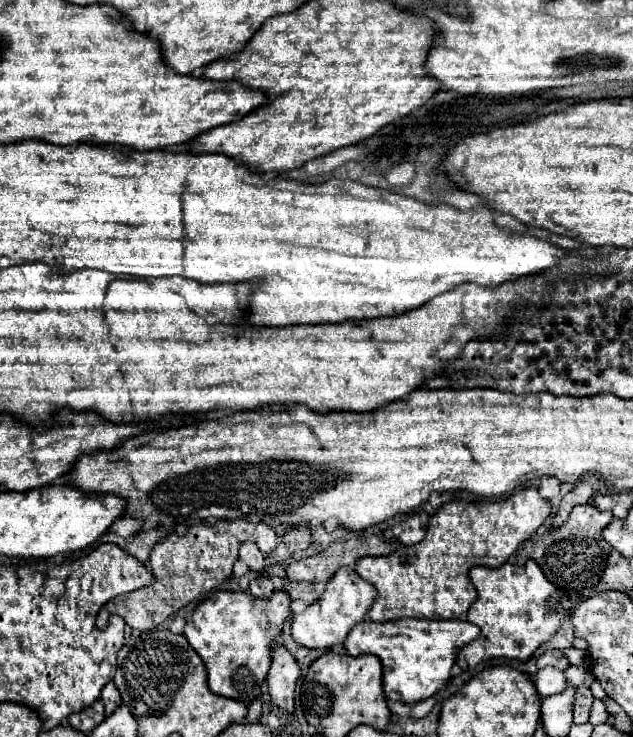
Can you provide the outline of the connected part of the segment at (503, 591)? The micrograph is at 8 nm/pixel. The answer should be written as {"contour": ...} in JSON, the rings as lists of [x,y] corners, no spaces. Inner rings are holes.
{"contour":[[[528,560],[526,566],[516,566],[510,562],[498,568],[474,566],[470,570],[470,580],[478,590],[478,598],[468,610],[468,620],[480,626],[482,634],[480,640],[474,640],[458,652],[456,662],[462,670],[470,670],[480,662],[492,658],[526,662],[538,646],[548,642],[552,634],[558,632],[558,628],[564,620],[570,618],[574,608],[570,596],[552,586],[534,560]]]}

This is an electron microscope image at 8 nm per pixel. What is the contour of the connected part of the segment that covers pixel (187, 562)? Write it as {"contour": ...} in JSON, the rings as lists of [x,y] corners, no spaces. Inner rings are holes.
{"contour":[[[220,520],[212,524],[192,526],[186,536],[168,536],[160,540],[152,554],[150,554],[150,568],[154,574],[154,584],[148,588],[134,590],[130,594],[112,598],[108,604],[102,606],[96,618],[98,628],[108,626],[108,618],[118,614],[130,628],[136,630],[150,630],[164,622],[170,614],[178,612],[180,608],[188,606],[194,600],[200,600],[208,592],[220,588],[232,574],[232,566],[238,560],[238,548],[242,542],[266,542],[266,554],[276,548],[276,532],[266,524],[250,524],[246,520]]]}

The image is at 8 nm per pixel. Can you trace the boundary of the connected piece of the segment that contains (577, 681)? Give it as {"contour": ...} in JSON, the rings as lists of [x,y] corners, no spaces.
{"contour":[[[570,665],[564,674],[568,681],[575,687],[589,687],[592,683],[593,675],[588,668],[585,669],[583,666]]]}

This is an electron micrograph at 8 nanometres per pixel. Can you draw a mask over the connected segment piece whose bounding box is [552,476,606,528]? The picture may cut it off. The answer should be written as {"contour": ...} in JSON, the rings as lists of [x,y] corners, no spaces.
{"contour":[[[584,476],[584,478],[562,498],[562,504],[560,504],[560,508],[558,508],[552,524],[554,524],[556,528],[562,526],[562,524],[566,522],[568,514],[572,512],[572,508],[578,506],[578,504],[590,504],[596,492],[606,494],[606,488],[604,488],[602,482],[598,480],[598,476]]]}

